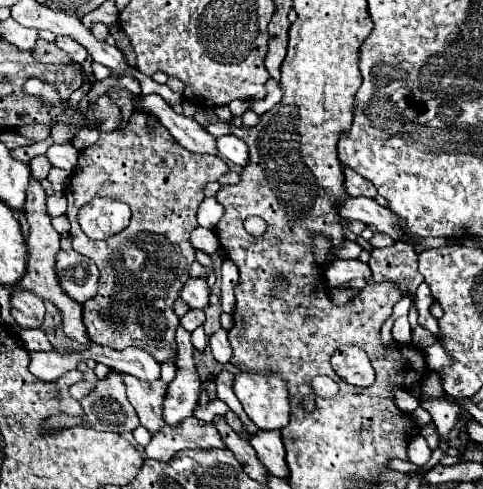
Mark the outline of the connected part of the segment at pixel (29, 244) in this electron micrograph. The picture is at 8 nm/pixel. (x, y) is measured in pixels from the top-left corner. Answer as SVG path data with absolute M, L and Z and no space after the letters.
M30 179L30 185L28 185L28 191L26 191L26 205L24 205L24 213L26 213L26 219L28 219L28 225L30 225L30 235L26 237L26 273L24 277L20 279L20 287L22 289L30 289L34 291L38 297L42 299L48 299L52 301L60 311L62 311L62 317L64 317L64 333L68 337L72 337L74 341L86 345L90 343L88 335L86 335L86 327L82 323L82 305L72 301L58 285L58 279L56 279L56 271L54 271L54 259L56 259L56 253L60 251L60 235L56 233L56 229L52 227L50 223L50 215L46 211L46 191L42 189L42 185L36 181L36 179Z

